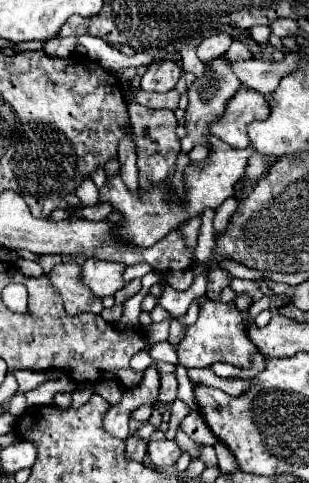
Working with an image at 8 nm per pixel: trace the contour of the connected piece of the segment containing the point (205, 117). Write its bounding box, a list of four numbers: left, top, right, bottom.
[181,55,241,153]

